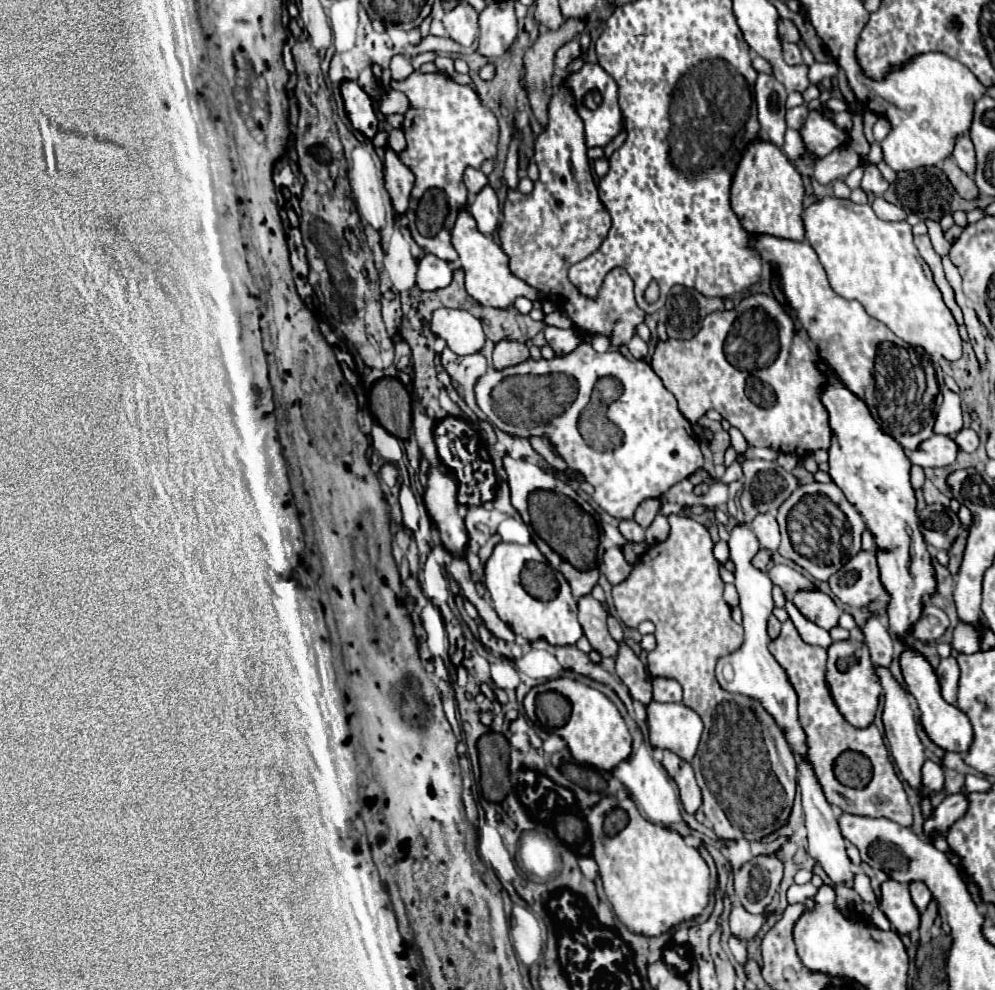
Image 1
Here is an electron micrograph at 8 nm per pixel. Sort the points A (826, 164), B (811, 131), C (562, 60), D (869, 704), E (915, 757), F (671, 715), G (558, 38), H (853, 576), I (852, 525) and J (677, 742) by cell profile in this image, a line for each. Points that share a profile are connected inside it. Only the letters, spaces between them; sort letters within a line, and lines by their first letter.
A
B
C
D
E
F J
G
H
I

